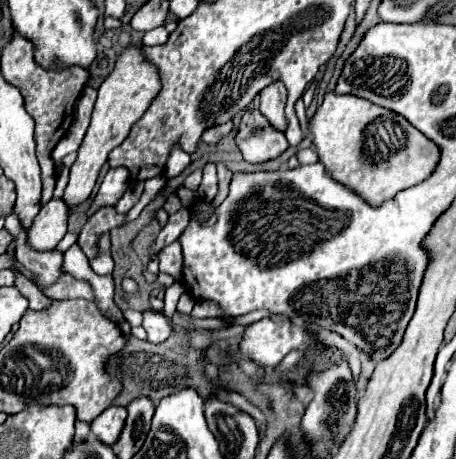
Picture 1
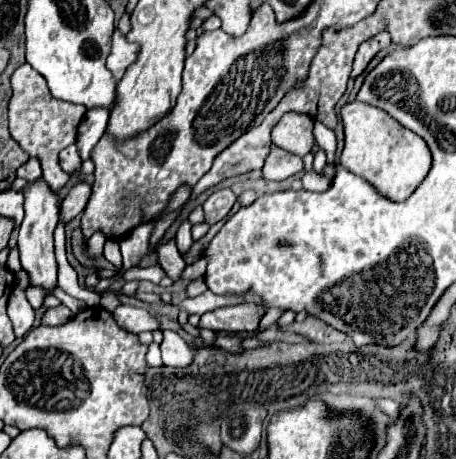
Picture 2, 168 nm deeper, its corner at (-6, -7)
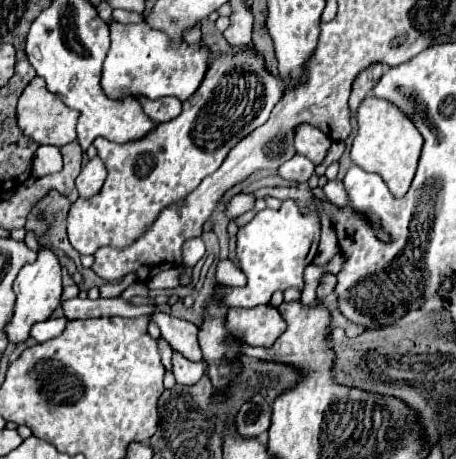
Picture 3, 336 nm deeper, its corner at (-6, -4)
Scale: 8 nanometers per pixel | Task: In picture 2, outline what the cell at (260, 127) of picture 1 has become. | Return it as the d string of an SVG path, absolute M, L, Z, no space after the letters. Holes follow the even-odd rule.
M276 146L270 150L270 156L266 158L266 164L262 168L264 178L266 180L286 180L298 172L304 170L304 162L300 166L300 158L286 152L286 150L278 150Z

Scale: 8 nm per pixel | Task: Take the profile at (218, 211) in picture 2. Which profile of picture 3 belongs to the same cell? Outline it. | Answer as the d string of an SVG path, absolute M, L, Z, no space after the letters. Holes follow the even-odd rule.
M238 193L234 195L228 203L226 203L226 215L232 219L232 217L238 217L246 211L250 211L254 205L254 197L252 195L246 195L246 193Z

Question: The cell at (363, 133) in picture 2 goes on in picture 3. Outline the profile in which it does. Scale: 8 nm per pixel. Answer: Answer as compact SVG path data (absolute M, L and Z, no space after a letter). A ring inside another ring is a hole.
M368 95L360 103L358 113L356 113L356 125L358 125L358 131L354 135L354 143L350 149L352 163L362 167L364 171L378 173L394 197L404 197L414 179L414 173L418 167L418 157L422 153L424 139L422 139L420 131L400 109L396 109L392 103L388 103L384 99L376 99L372 95Z

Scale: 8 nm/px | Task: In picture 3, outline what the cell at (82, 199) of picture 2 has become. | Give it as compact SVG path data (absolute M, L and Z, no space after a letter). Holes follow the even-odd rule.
M94 157L90 159L84 167L82 167L82 173L78 175L76 179L76 189L80 193L80 197L94 197L96 193L100 193L102 185L104 185L104 179L106 179L106 167L104 163L100 161L100 157Z

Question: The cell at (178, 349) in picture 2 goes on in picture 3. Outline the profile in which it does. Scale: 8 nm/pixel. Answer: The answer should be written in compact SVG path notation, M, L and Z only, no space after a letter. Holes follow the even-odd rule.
M174 353L172 355L172 371L174 371L174 377L176 377L178 383L182 383L182 385L194 385L202 377L202 373L206 369L204 369L204 363L186 361L180 353Z

